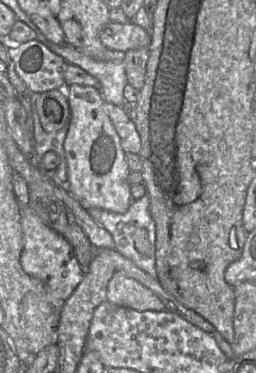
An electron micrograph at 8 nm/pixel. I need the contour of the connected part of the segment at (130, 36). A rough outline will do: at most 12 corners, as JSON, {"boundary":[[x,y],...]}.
{"boundary":[[132,20],[108,22],[99,37],[122,53],[148,49],[150,31]]}

